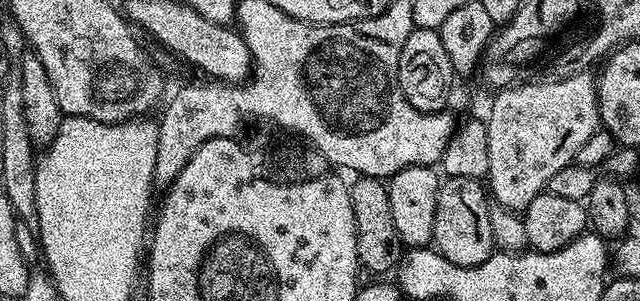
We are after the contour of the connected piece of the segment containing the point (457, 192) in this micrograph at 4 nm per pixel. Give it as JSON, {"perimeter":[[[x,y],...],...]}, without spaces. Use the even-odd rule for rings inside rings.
{"perimeter":[[[452,177],[439,183],[432,244],[440,255],[448,258],[448,262],[465,268],[480,266],[480,262],[496,251],[492,242],[492,225],[488,223],[491,203],[481,179]]]}

